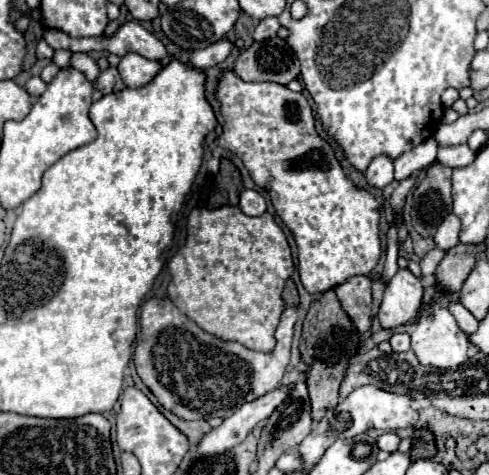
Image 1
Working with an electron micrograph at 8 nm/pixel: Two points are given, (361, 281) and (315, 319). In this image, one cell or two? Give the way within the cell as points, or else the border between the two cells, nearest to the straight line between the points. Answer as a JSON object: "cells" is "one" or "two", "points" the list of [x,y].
{"cells":"two","points":[[334,289],[342,305],[342,310],[348,315],[355,329],[363,337]]}

